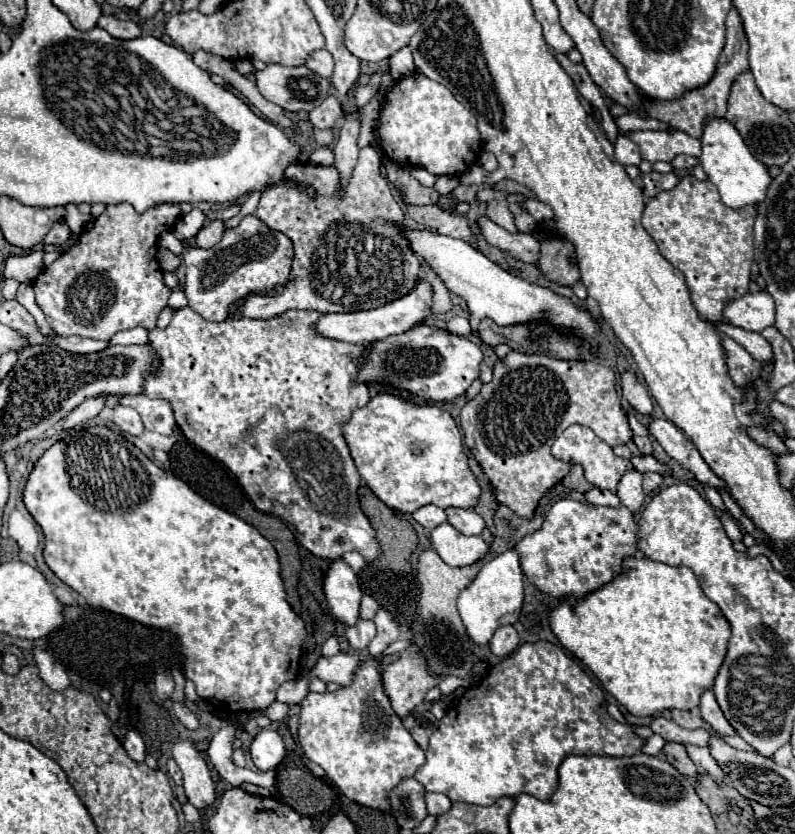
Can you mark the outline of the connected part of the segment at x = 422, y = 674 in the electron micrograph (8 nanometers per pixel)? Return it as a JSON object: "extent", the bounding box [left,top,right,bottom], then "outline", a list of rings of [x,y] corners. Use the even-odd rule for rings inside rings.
{"extent":[382,653,438,719],"outline":[[[422,653],[404,655],[390,663],[382,675],[384,689],[400,719],[414,711],[424,701],[424,695],[438,683],[436,675],[428,671],[428,663]]]}

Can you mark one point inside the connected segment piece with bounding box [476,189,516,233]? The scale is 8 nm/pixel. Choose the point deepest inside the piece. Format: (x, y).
(498, 211)

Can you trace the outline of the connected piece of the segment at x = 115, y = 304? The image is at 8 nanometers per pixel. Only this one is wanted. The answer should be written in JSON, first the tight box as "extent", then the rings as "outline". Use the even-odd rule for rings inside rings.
{"extent":[32,205,180,341],"outline":[[[108,205],[94,221],[92,229],[82,233],[80,241],[62,253],[50,267],[44,267],[32,283],[36,303],[44,311],[58,337],[80,335],[108,341],[114,333],[134,327],[152,331],[164,307],[168,307],[170,289],[164,283],[156,259],[158,237],[172,231],[180,217],[178,205],[156,205],[146,213],[136,213],[132,205]]]}

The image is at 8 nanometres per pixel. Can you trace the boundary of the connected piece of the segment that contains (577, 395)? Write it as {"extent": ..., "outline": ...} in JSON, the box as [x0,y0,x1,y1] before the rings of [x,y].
{"extent":[462,351,632,519],"outline":[[[510,351],[504,359],[496,361],[494,379],[488,385],[482,385],[480,395],[468,401],[462,409],[466,445],[470,447],[472,455],[478,457],[478,463],[488,481],[496,487],[496,499],[524,519],[534,517],[534,511],[544,493],[560,483],[570,471],[572,463],[552,457],[550,447],[560,431],[574,423],[590,427],[610,447],[624,445],[632,439],[632,429],[616,393],[616,375],[610,367],[594,361],[564,361],[546,355],[522,355]]]}

